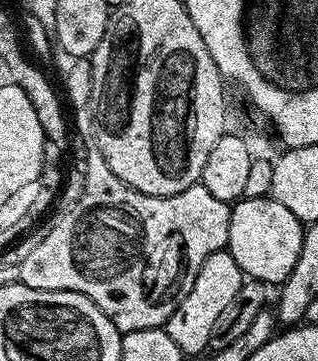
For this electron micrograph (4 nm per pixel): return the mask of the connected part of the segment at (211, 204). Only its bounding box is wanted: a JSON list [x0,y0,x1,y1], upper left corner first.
[19,58,230,334]

